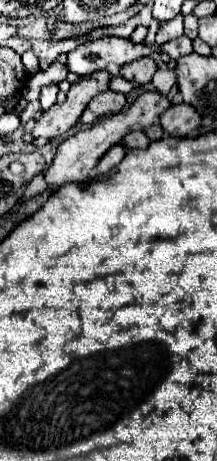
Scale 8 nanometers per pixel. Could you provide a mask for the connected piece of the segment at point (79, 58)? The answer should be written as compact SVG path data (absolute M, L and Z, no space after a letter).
M103 37L89 41L75 51L67 53L67 69L77 75L91 75L93 71L121 67L139 57L151 55L153 47L145 47L143 43L131 43L129 39L119 37Z

